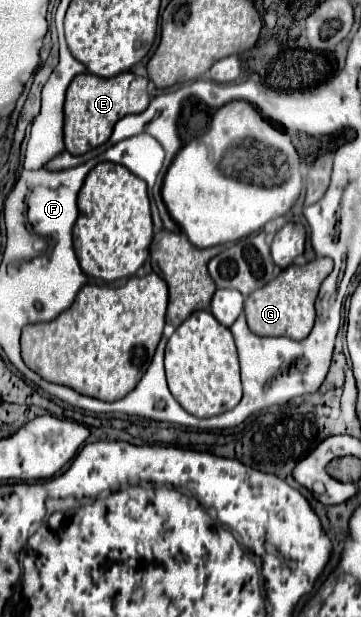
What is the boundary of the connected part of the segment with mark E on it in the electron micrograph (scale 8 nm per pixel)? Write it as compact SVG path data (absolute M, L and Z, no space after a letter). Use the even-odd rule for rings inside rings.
M122 72L112 78L98 78L94 74L78 74L68 90L66 90L66 102L64 102L64 144L66 150L74 156L88 152L90 148L96 148L104 144L114 124L124 118L126 114L138 114L148 108L150 96L146 92L148 78L136 76L134 72Z

